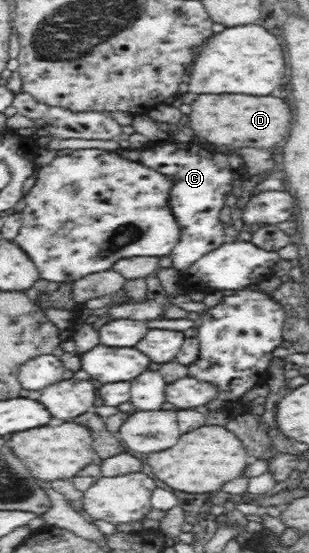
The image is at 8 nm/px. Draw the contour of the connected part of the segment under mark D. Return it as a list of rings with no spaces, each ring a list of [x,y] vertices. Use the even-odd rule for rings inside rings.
[[[200,95],[192,103],[190,123],[196,135],[216,145],[260,147],[268,149],[280,143],[292,125],[292,113],[284,99],[278,97],[232,97],[232,95]]]

